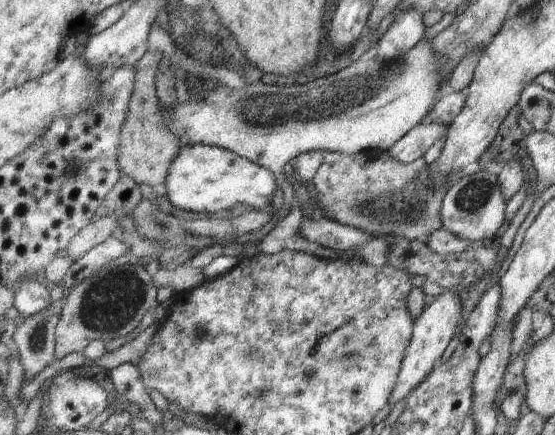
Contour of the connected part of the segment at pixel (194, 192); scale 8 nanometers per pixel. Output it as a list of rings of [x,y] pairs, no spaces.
[[[187,143],[181,147],[179,157],[173,162],[163,189],[177,209],[192,213],[221,213],[233,209],[233,205],[266,210],[269,208],[270,198],[278,188],[273,171],[241,157],[237,152],[205,143]]]

